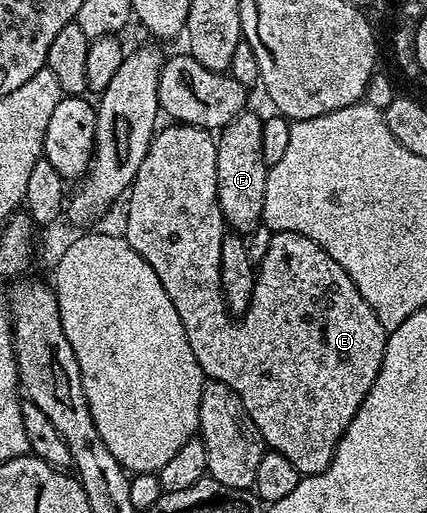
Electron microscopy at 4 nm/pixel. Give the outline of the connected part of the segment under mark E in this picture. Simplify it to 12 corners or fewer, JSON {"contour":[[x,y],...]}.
{"contour":[[157,129],[123,237],[268,450],[330,464],[388,343],[342,264],[273,233],[220,291],[216,138]]}

